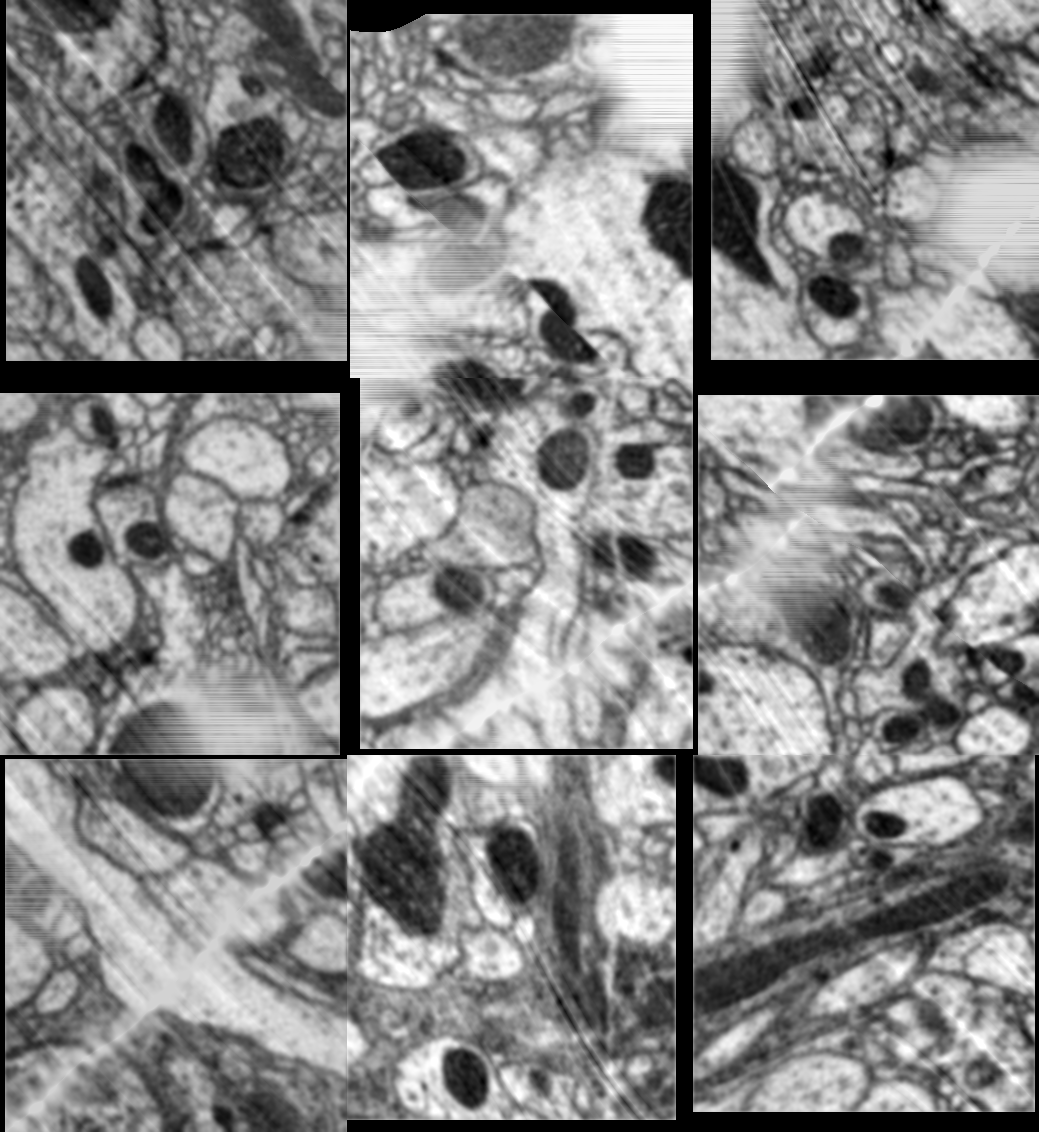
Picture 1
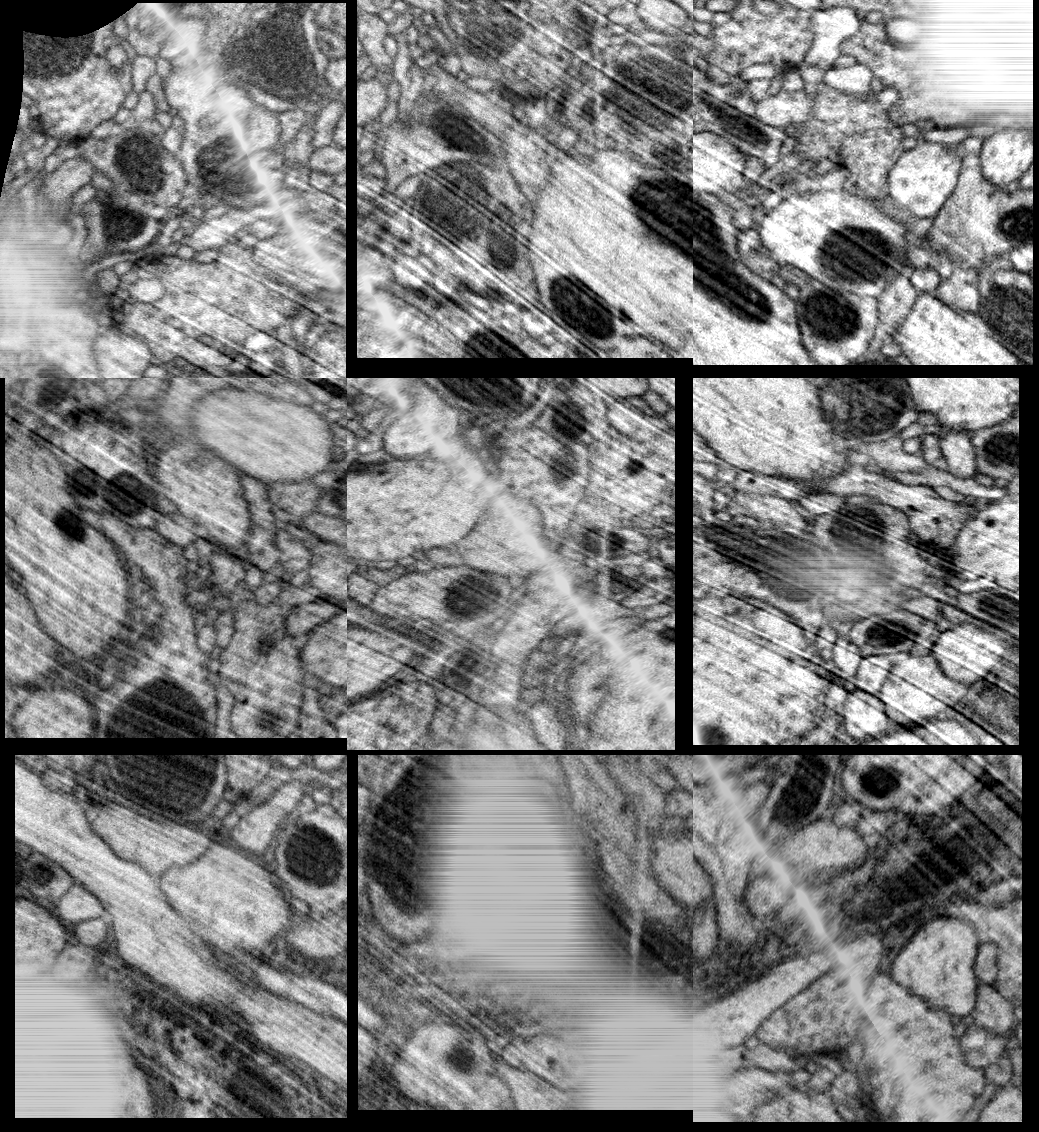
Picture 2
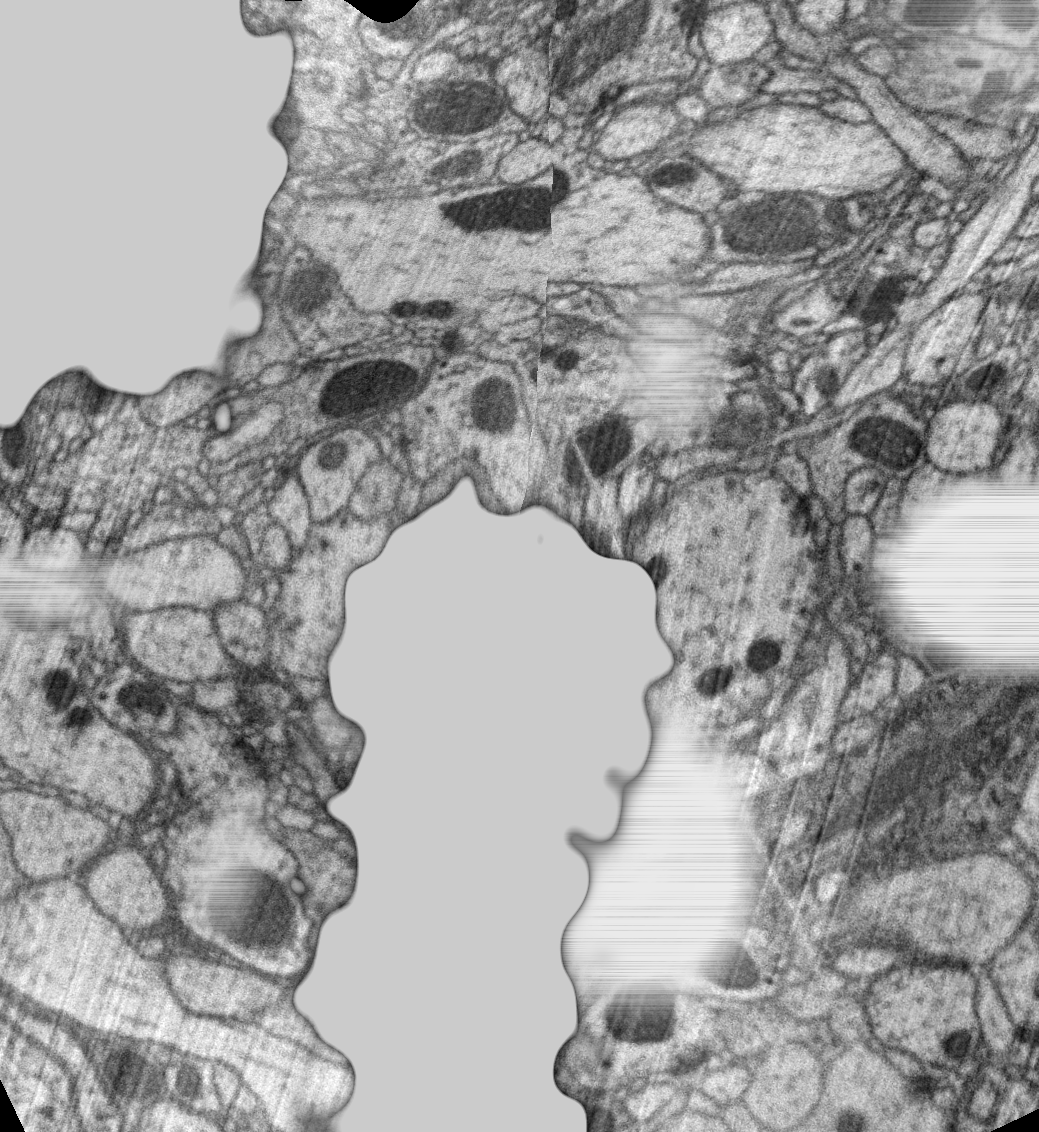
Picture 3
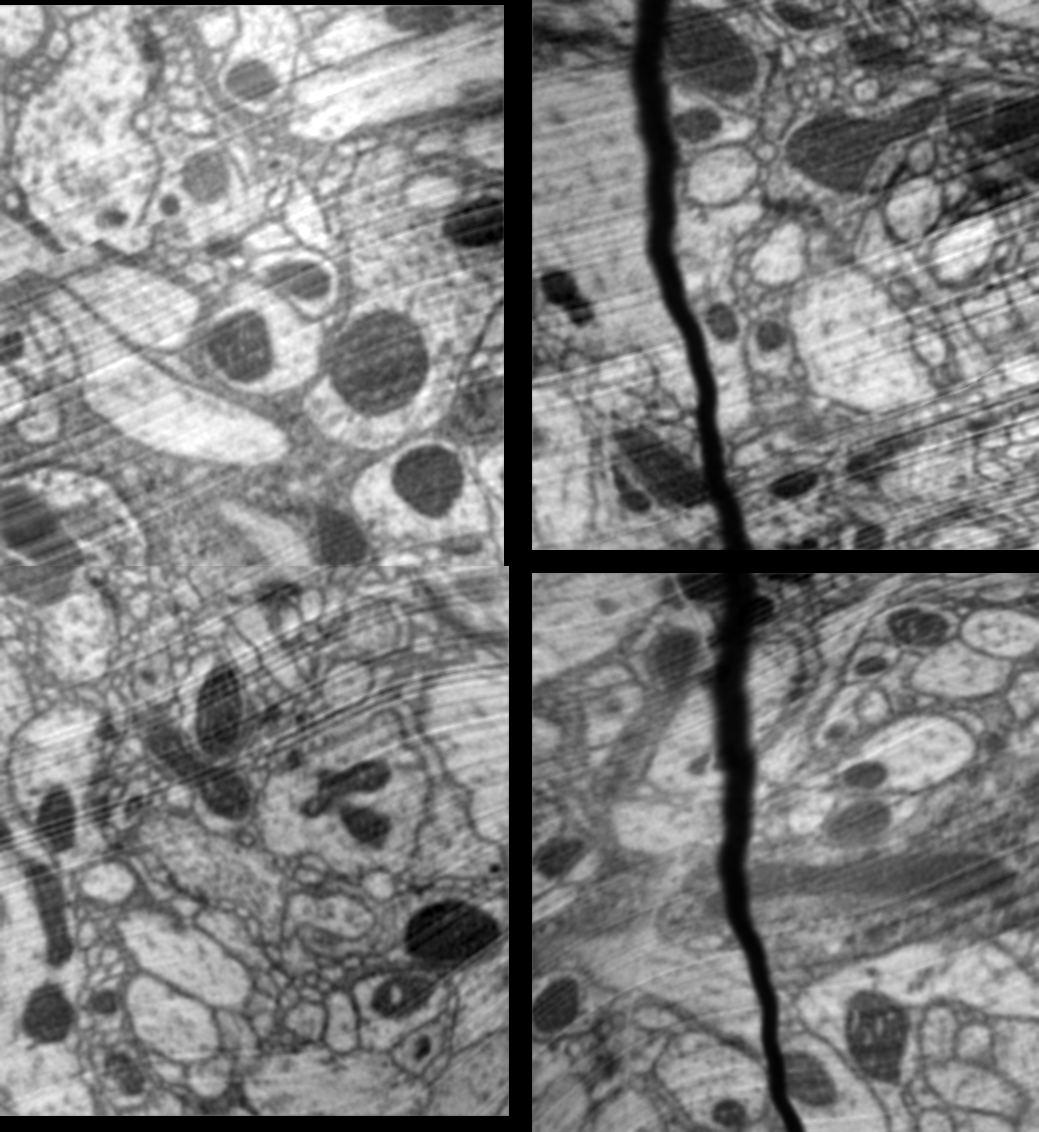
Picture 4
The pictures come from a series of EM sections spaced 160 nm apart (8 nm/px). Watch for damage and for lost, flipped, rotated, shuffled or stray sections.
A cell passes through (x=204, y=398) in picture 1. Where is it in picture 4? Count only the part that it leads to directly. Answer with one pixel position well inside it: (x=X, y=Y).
(x=226, y=928)

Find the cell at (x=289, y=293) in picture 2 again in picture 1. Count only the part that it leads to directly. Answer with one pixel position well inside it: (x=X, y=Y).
(x=225, y=295)

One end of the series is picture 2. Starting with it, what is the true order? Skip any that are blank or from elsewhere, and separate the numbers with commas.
2, 1, 3, 4

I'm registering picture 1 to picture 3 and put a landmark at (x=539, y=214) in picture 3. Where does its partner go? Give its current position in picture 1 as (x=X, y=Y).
(x=724, y=214)

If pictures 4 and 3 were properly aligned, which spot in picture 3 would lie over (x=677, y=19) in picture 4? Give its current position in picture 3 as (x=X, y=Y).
(x=414, y=94)

